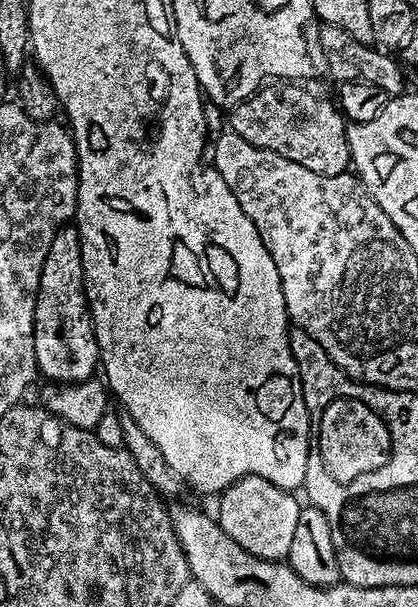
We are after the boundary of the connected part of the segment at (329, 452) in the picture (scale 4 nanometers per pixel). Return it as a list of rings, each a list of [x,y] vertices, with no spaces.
[[[357,394],[333,396],[317,420],[309,420],[309,448],[315,448],[331,480],[349,480],[371,468],[387,468],[395,456],[395,438],[387,416]]]

